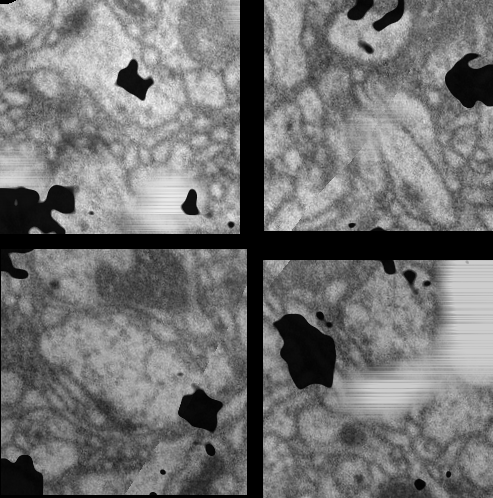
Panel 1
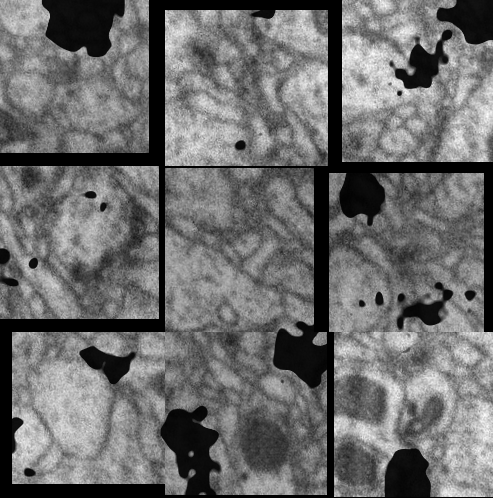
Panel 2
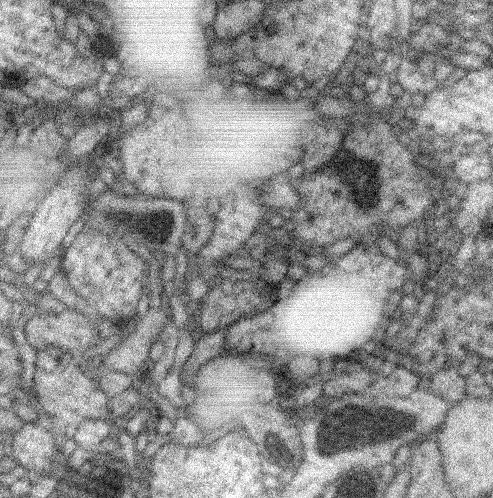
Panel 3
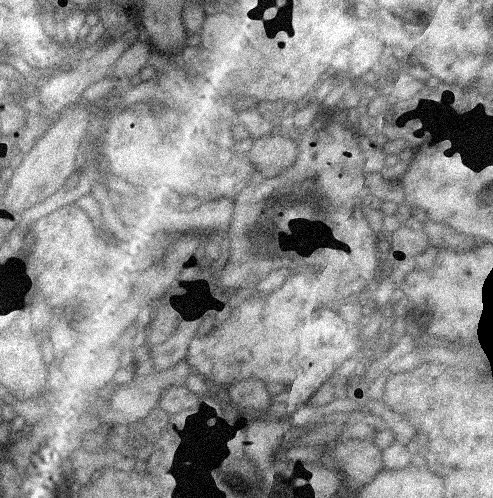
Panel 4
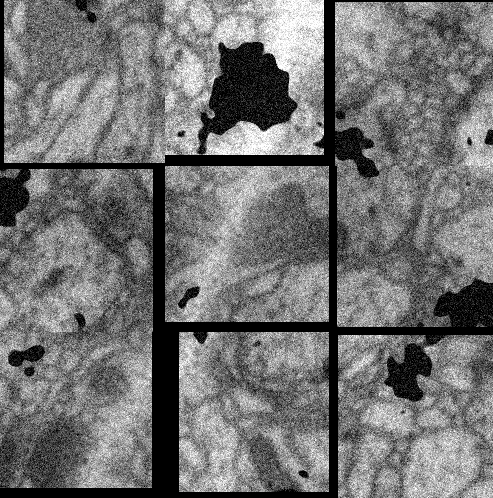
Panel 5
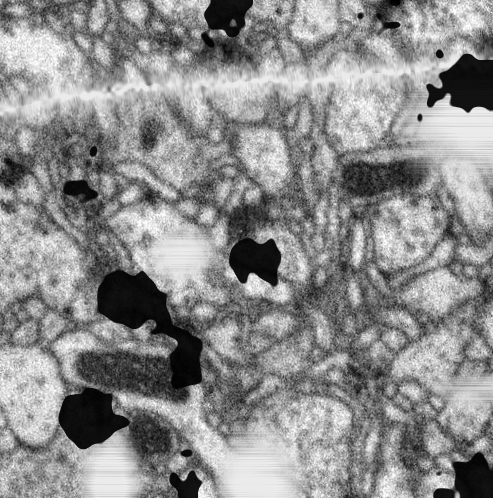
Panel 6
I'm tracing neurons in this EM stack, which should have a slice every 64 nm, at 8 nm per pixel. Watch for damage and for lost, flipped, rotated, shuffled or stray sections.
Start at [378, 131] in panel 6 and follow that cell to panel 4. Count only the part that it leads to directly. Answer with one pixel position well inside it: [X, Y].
[132, 147]

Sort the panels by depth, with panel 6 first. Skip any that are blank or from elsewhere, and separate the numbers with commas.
6, 3, 2, 4, 1, 5

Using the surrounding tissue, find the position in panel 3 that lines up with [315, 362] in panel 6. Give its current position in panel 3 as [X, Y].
[189, 410]

